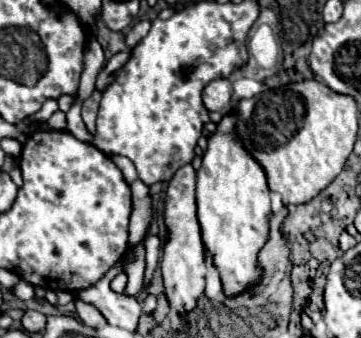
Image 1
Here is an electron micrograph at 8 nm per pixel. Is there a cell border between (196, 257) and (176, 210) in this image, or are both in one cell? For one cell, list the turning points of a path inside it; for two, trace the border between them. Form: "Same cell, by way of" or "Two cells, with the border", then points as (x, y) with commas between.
Same cell, by way of (192, 234)

